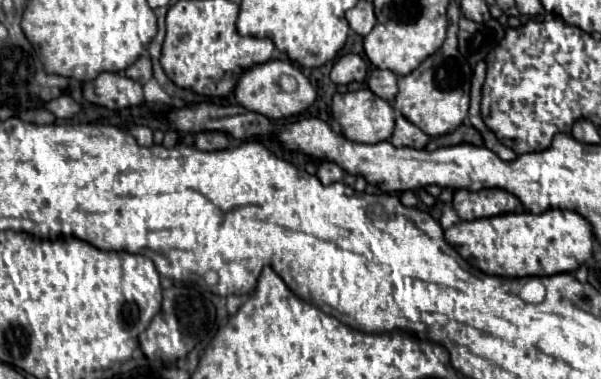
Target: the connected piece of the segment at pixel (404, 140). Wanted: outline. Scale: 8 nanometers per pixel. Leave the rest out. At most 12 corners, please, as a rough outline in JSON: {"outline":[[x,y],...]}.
{"outline":[[397,116],[391,144],[425,148],[429,134]]}

